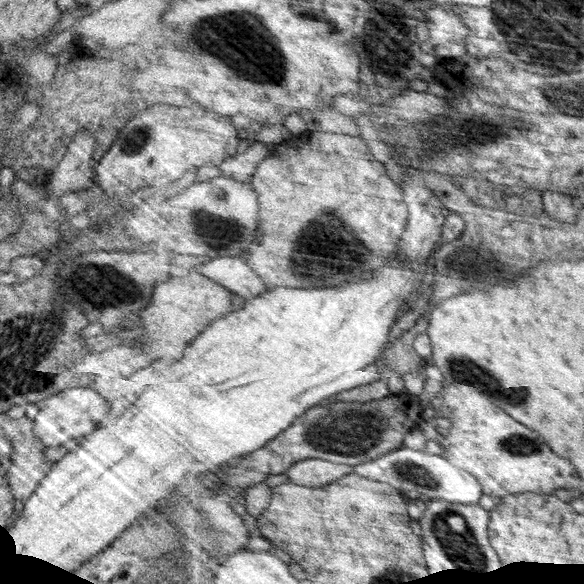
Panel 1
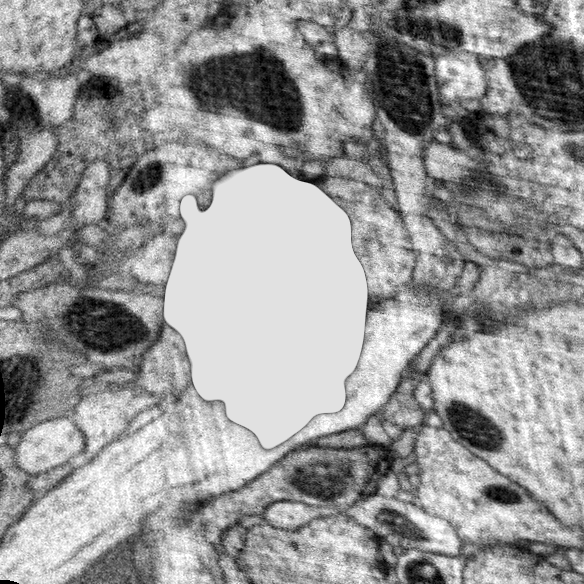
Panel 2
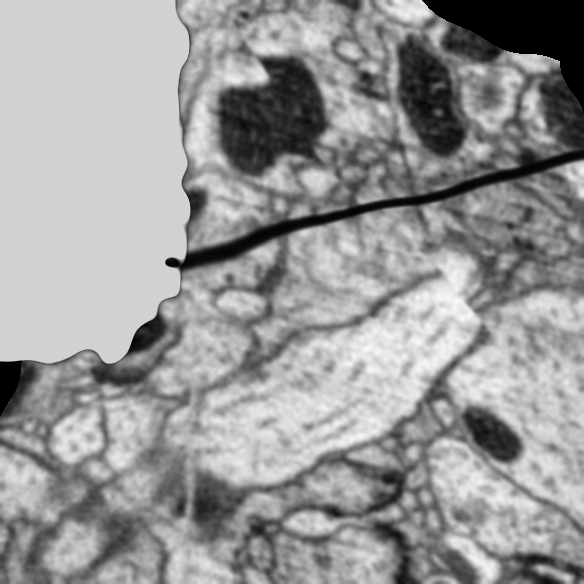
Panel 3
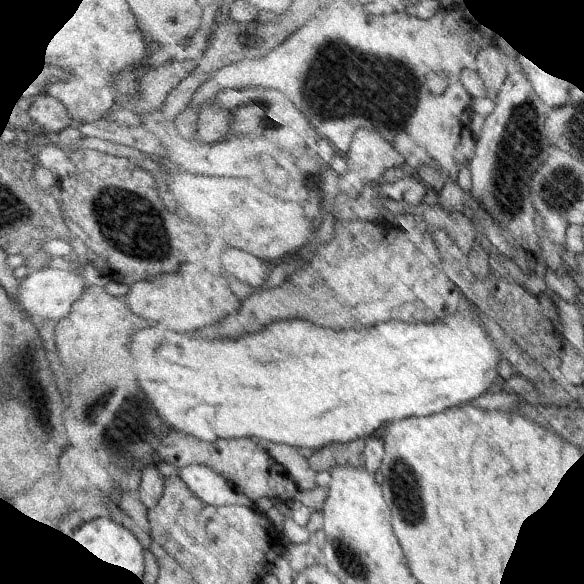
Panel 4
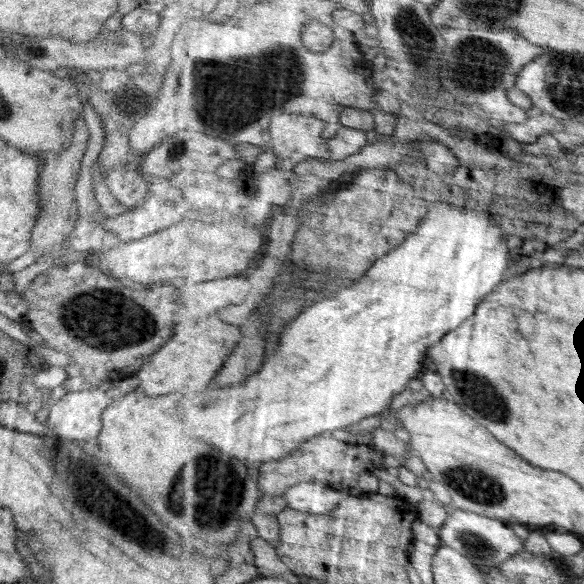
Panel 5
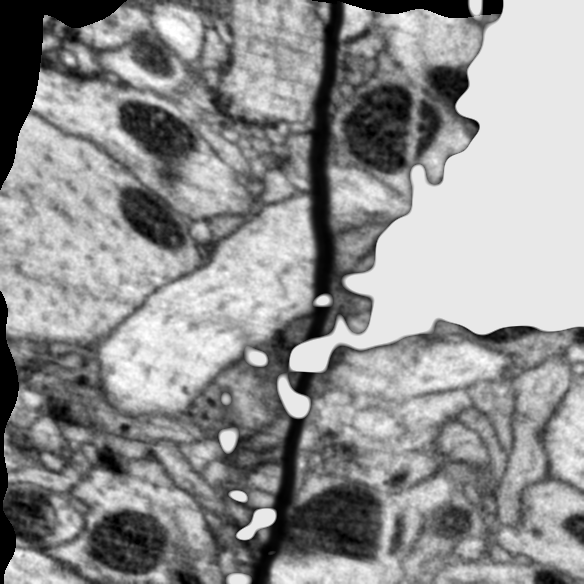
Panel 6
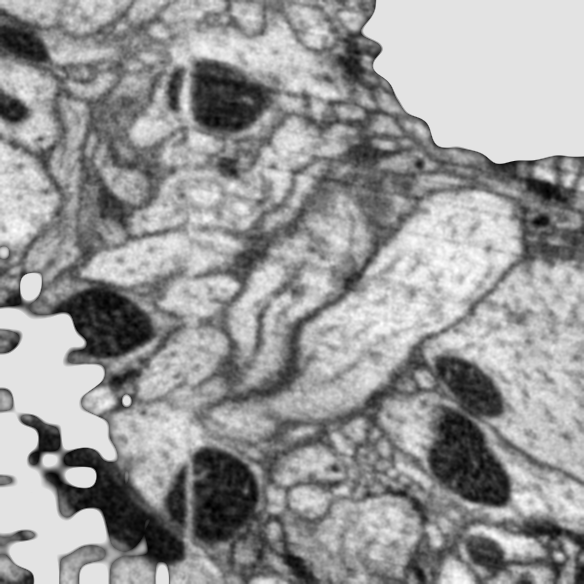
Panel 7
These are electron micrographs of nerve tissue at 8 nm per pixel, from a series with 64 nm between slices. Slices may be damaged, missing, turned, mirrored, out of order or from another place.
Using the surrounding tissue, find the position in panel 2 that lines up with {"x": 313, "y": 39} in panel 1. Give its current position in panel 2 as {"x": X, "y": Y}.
{"x": 329, "y": 84}

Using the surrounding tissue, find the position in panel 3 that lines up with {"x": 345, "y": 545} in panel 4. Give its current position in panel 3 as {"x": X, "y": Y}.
{"x": 462, "y": 506}

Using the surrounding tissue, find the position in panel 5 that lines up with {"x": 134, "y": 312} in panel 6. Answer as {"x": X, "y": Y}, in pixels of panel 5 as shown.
{"x": 484, "y": 296}

